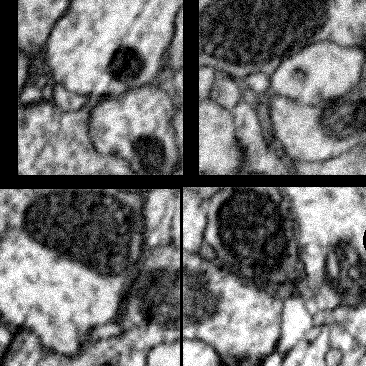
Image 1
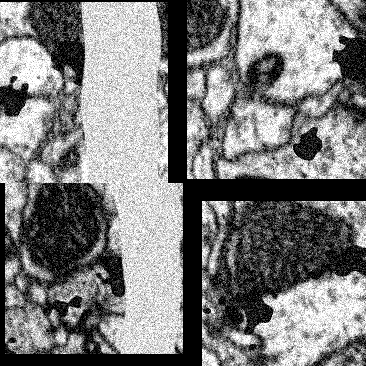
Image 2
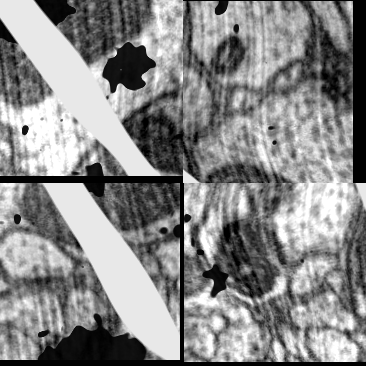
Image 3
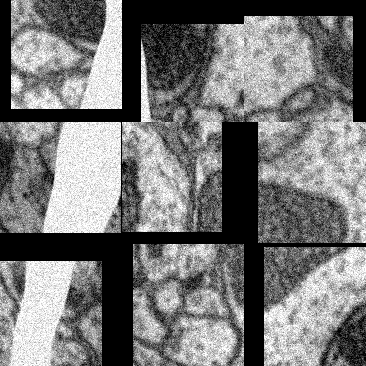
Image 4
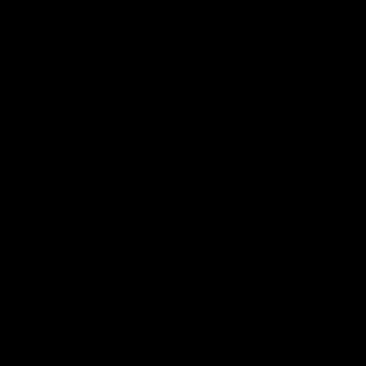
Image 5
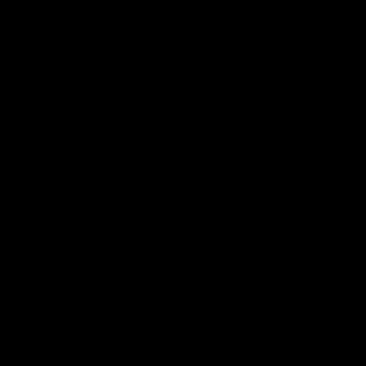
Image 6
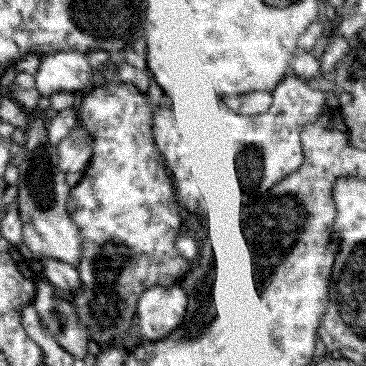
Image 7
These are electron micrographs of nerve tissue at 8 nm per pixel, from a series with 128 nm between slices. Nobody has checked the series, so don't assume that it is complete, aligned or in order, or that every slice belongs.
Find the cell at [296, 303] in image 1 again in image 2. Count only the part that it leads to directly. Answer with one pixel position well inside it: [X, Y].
[36, 294]

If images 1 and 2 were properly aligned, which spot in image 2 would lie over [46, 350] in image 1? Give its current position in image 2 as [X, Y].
[329, 363]

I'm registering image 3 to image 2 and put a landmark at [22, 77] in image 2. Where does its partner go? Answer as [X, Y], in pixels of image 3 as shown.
[29, 266]

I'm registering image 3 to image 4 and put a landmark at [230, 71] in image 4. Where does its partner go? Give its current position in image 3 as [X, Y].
[200, 27]

